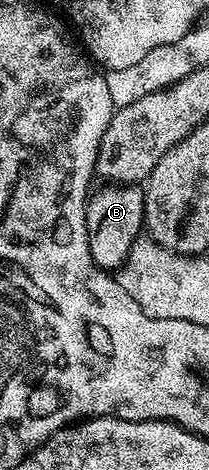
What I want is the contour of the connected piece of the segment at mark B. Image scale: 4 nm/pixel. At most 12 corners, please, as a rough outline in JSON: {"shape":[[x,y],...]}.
{"shape":[[114,183],[86,207],[90,257],[112,273],[144,226],[144,188]]}

